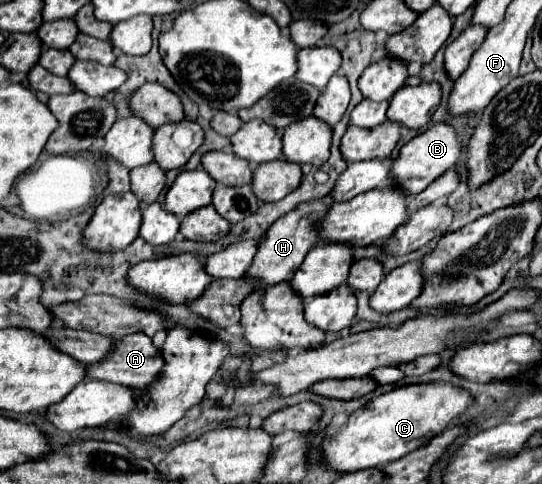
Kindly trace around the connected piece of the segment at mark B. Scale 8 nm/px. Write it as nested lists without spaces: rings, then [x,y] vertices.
[[[434,123],[424,133],[410,139],[402,149],[398,159],[392,163],[392,177],[396,179],[398,187],[404,189],[408,195],[424,191],[436,177],[448,171],[452,165],[458,163],[462,153],[462,143],[458,143],[458,131],[450,123]]]

